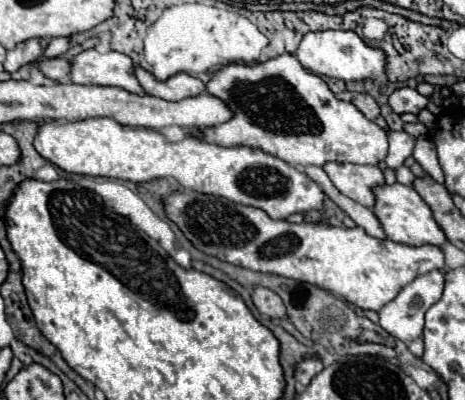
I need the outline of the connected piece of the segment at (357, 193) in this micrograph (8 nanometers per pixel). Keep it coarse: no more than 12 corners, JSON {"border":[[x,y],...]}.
{"border":[[323,166],[341,194],[367,208],[373,188],[385,184],[377,166]]}

